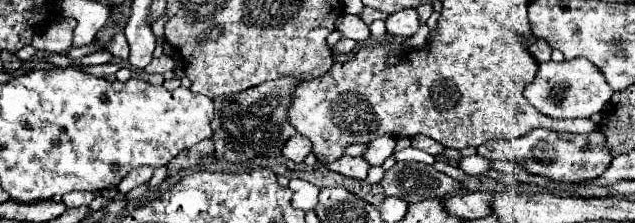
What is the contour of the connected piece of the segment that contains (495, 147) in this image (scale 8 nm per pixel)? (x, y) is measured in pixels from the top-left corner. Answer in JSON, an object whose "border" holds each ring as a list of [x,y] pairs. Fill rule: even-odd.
{"border":[[[531,130],[517,140],[489,140],[477,148],[479,156],[487,160],[509,160],[523,166],[529,174],[545,176],[553,182],[583,182],[599,178],[611,164],[611,150],[599,130],[587,134],[567,134],[551,130]]]}

